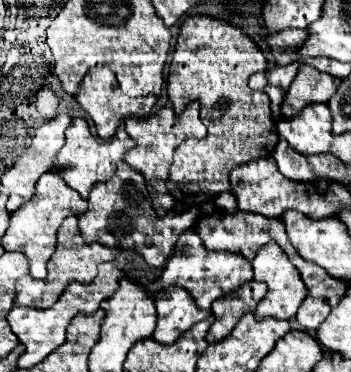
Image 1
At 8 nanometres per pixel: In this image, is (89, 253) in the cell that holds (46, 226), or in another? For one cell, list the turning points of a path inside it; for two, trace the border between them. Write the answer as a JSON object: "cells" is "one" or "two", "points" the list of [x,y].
{"cells":"two","points":[[32,277],[35,279],[47,278],[47,263],[54,255],[54,250],[56,249],[58,228],[60,228],[62,222],[67,217],[78,217]]}

